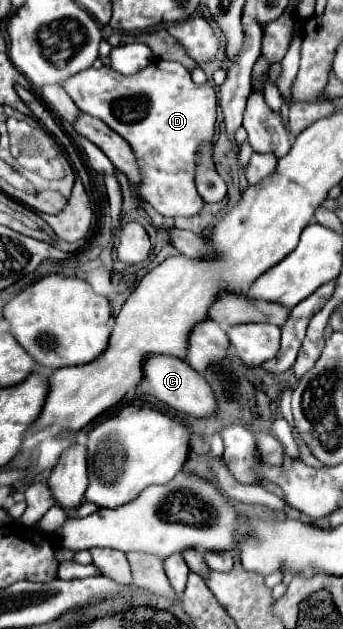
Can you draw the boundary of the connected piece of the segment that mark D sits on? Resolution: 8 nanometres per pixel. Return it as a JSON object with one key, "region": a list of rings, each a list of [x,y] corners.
{"region":[[[158,60],[132,76],[120,76],[108,66],[102,66],[100,70],[88,68],[68,78],[64,88],[80,110],[106,122],[132,146],[144,174],[140,192],[162,216],[176,218],[200,214],[204,200],[196,190],[196,156],[202,144],[212,144],[216,124],[216,92],[210,84],[196,86],[190,80],[190,72],[180,62]]]}

